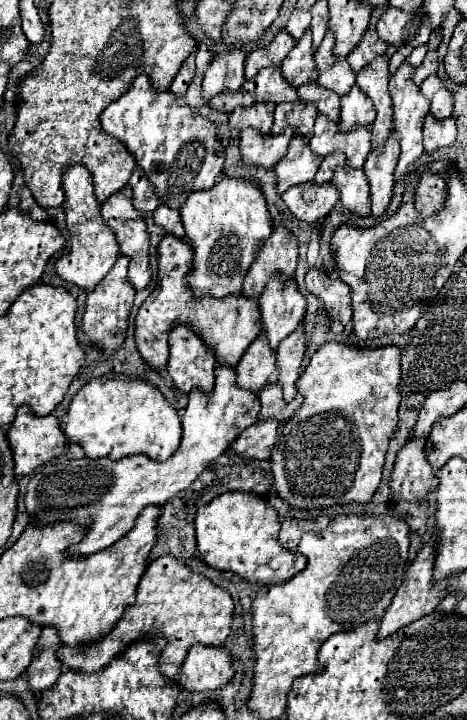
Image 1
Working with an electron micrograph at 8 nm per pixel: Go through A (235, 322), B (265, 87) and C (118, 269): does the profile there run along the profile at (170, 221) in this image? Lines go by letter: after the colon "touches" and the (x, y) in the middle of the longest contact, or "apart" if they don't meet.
A: touches (175, 234)
B: apart
C: apart

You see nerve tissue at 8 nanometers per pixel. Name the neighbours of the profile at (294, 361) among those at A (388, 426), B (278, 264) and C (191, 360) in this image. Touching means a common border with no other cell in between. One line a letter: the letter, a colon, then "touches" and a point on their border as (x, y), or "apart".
A: touches (296, 381)
B: apart
C: apart

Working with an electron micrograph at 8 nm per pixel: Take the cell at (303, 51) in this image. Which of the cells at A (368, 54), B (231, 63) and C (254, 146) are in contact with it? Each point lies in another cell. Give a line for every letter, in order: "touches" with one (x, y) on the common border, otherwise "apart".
A: apart
B: apart
C: apart

